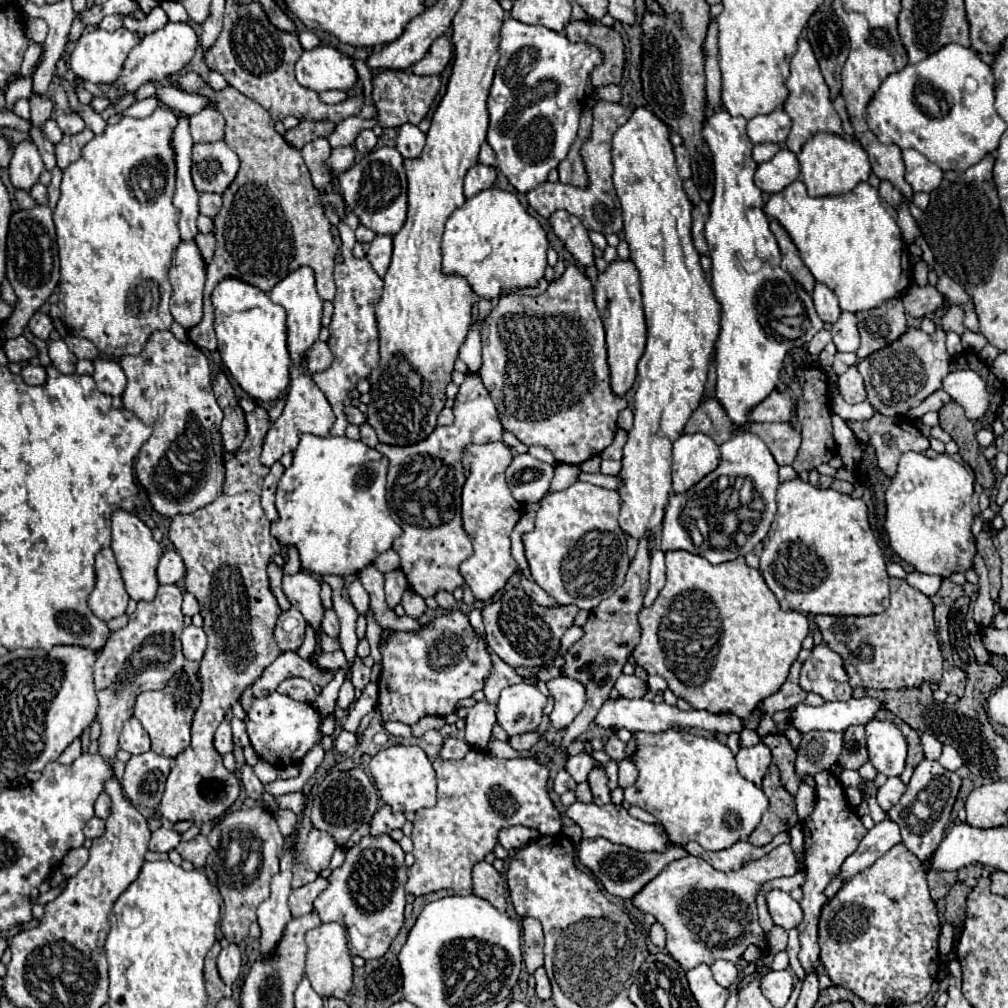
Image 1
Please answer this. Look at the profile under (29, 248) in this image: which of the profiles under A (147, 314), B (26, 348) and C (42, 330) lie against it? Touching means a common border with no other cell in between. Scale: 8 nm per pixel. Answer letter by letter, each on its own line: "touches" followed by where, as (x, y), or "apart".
A: touches (57, 247)
B: touches (14, 337)
C: touches (32, 315)

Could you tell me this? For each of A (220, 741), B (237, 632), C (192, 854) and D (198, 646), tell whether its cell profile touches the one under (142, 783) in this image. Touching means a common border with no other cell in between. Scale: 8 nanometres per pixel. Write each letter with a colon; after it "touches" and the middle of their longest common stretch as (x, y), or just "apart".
A: apart
B: touches (164, 783)
C: apart
D: apart

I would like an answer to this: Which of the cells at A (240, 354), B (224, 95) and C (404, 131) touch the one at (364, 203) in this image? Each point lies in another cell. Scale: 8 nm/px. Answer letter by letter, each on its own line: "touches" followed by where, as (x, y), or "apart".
A: apart
B: touches (344, 201)
C: touches (399, 153)

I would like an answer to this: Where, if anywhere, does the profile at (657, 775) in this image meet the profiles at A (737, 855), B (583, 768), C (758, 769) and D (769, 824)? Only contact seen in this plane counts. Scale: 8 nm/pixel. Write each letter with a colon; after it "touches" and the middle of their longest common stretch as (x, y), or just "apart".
A: touches (713, 850)
B: apart
C: touches (742, 775)
D: touches (763, 812)

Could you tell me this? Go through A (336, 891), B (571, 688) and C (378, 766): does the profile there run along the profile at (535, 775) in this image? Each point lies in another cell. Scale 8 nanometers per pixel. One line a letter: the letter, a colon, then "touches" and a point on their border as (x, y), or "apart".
A: touches (406, 881)
B: apart
C: touches (436, 789)

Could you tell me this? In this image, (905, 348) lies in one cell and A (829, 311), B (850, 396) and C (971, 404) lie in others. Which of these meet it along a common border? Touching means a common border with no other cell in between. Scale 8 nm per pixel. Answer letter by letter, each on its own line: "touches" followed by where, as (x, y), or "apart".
A: apart
B: touches (863, 382)
C: touches (943, 378)

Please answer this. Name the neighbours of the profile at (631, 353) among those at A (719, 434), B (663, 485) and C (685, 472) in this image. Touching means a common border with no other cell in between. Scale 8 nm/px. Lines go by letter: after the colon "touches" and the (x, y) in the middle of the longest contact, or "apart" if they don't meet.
A: apart
B: touches (643, 313)
C: apart

